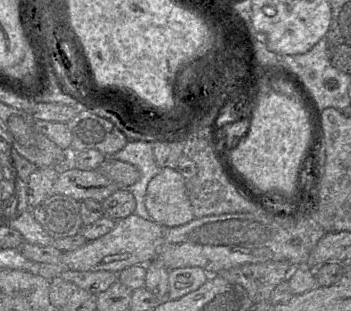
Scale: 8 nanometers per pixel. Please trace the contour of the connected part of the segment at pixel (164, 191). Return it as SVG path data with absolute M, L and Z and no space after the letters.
M160 168L147 187L145 206L152 220L164 228L181 226L194 217L185 178L171 168Z

